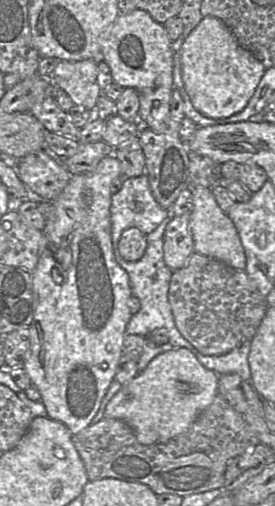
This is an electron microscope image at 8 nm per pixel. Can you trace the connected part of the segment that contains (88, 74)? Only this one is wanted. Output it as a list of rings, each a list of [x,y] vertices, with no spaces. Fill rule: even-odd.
[[[97,59],[59,61],[52,74],[52,82],[65,91],[79,109],[93,111],[102,94],[97,74]]]

